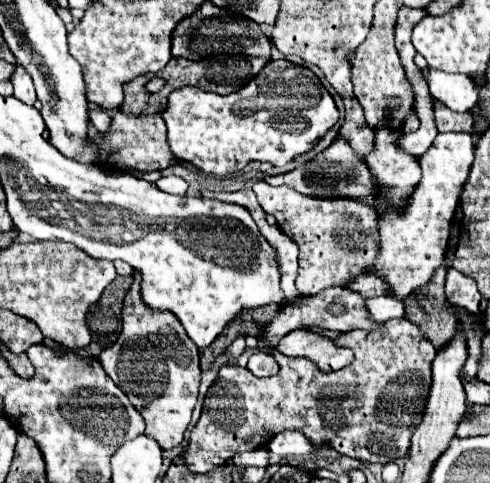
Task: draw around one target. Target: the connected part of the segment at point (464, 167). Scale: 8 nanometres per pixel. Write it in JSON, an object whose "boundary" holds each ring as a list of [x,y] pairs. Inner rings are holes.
{"boundary":[[[447,132],[439,134],[433,146],[419,158],[423,176],[411,204],[407,206],[407,216],[383,216],[379,214],[379,232],[381,232],[381,254],[375,262],[373,272],[385,278],[395,288],[395,298],[403,300],[413,290],[425,286],[435,270],[443,264],[451,222],[459,206],[459,196],[467,182],[469,168],[473,164],[473,140],[467,134]]]}

